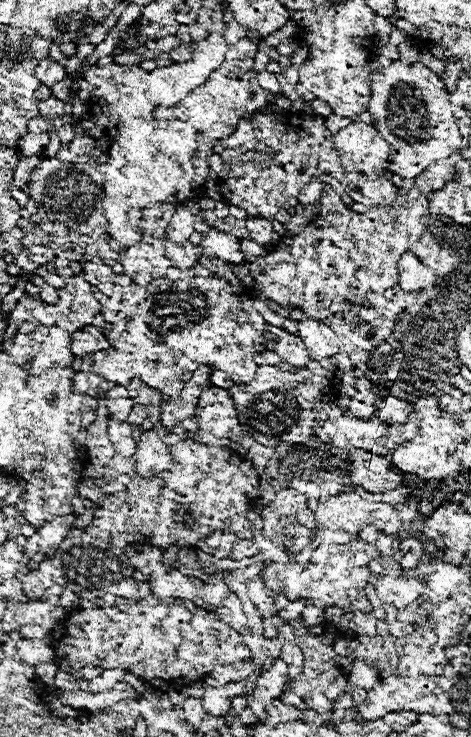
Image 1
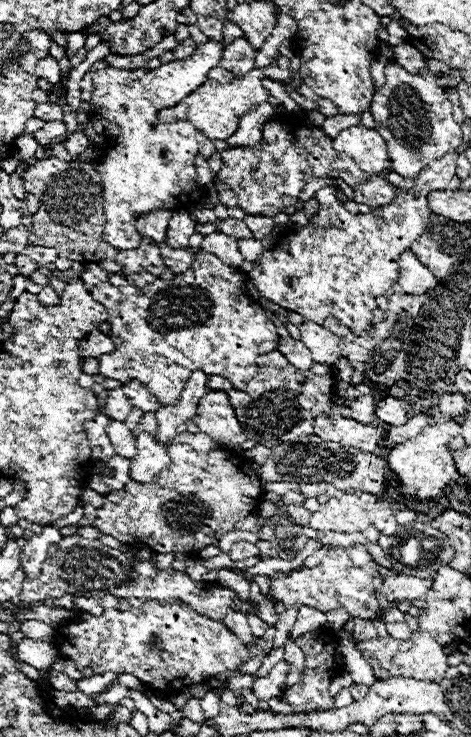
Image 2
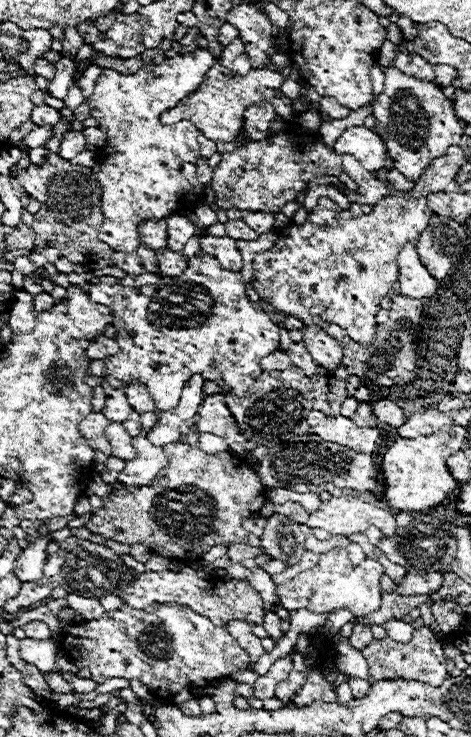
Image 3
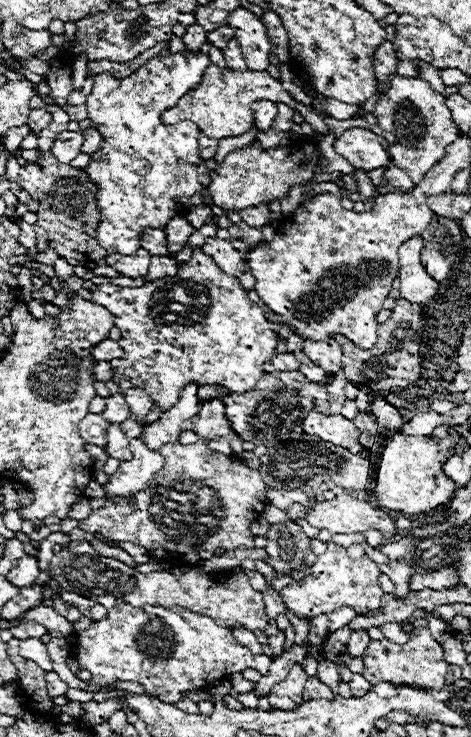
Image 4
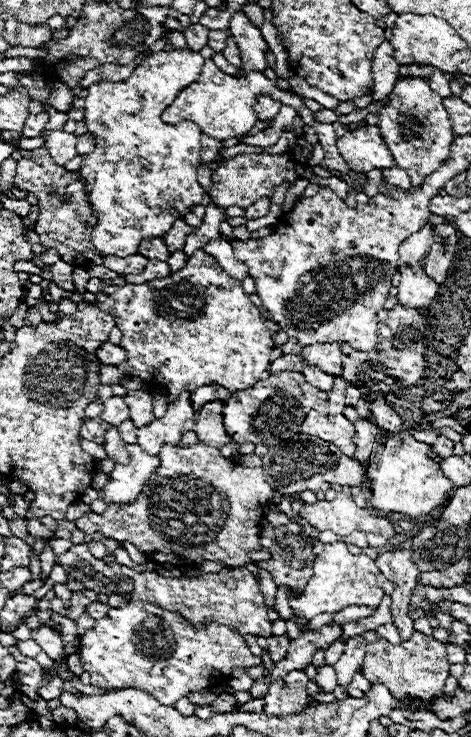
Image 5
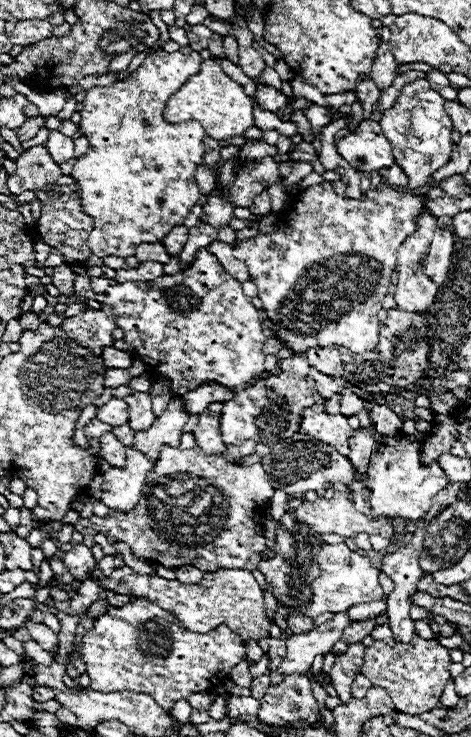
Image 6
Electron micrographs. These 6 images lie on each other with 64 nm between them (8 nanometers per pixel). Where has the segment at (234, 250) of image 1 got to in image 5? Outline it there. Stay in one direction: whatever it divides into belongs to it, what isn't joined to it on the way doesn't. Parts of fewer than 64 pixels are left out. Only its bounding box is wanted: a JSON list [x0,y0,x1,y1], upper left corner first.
[204,238,248,280]

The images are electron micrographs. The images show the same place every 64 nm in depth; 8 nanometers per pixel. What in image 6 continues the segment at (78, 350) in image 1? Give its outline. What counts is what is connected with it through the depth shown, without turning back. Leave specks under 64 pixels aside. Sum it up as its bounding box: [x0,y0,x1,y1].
[102,348,132,370]

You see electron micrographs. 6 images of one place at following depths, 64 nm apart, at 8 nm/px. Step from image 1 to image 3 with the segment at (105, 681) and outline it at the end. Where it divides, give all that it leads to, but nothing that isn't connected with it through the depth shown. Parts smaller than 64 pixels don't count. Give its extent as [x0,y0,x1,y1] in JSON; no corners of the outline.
[60,670,98,692]

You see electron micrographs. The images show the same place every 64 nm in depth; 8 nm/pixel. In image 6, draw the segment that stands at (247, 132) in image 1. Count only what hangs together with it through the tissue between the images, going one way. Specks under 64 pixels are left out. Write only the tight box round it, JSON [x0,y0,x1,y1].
[256,82,288,112]

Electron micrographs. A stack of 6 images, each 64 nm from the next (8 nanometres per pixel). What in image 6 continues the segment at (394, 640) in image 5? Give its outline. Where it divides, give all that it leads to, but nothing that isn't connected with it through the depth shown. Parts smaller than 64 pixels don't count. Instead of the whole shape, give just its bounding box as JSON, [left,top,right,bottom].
[370,626,394,646]

